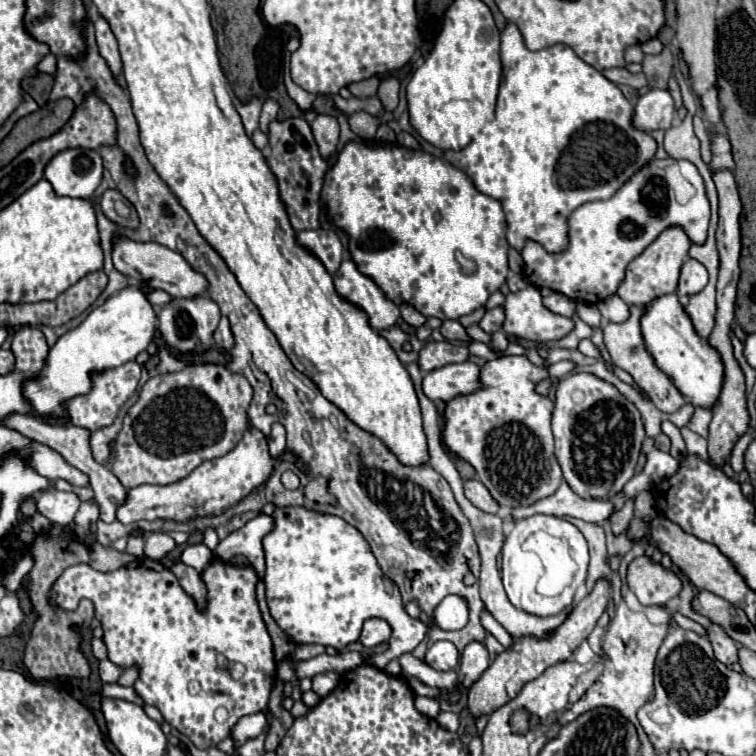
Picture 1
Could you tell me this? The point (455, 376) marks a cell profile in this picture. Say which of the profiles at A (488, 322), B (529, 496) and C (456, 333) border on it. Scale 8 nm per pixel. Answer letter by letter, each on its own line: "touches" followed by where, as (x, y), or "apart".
A: apart
B: touches (469, 392)
C: apart

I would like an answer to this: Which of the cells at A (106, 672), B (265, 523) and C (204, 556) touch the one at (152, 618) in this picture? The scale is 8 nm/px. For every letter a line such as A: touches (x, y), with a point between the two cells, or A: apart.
A: touches (115, 663)
B: touches (252, 567)
C: touches (207, 567)

